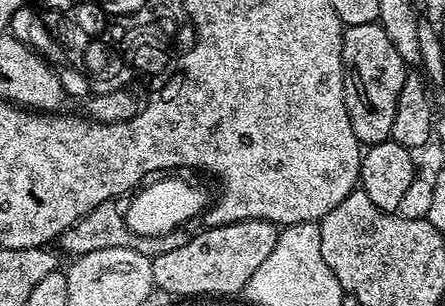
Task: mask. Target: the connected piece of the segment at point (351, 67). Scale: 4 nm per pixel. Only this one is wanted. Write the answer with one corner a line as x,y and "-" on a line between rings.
380,23
350,24
344,29
344,34
341,61
345,67
345,105
351,118
351,130
355,130
355,138
363,146
378,144
391,137
391,122
395,122
395,106
399,102
399,90
403,90
407,62
399,58
395,46
391,46
391,38
387,38

